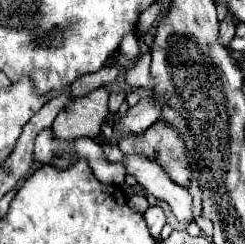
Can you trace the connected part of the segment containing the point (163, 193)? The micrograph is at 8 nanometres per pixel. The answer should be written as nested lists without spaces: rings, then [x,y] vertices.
[[[104,143],[102,147],[108,161],[124,161],[128,173],[134,175],[144,189],[148,189],[156,199],[166,201],[178,221],[190,223],[194,219],[190,193],[182,185],[174,183],[158,163],[152,163],[140,155],[124,155],[114,143]]]

